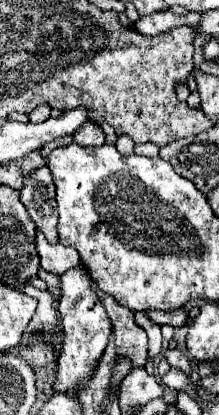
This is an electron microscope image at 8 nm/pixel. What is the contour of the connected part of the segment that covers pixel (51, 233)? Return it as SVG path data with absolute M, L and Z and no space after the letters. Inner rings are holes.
M42 166L26 176L26 184L20 190L20 200L26 206L36 228L46 234L48 240L58 240L58 216L56 216L56 186L52 184L52 172L48 166Z

